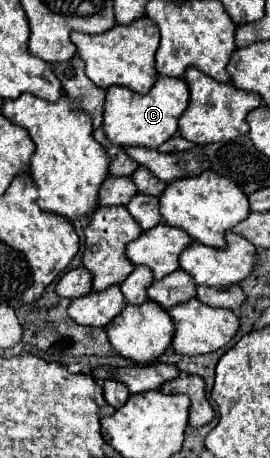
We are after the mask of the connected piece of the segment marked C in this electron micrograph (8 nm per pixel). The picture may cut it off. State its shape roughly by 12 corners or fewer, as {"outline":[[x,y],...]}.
{"outline":[[158,75],[146,93],[108,87],[104,133],[156,149],[178,129],[190,91]]}

